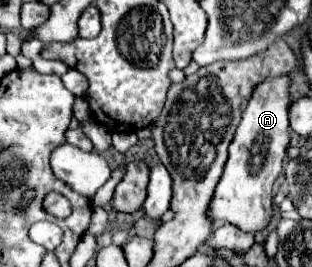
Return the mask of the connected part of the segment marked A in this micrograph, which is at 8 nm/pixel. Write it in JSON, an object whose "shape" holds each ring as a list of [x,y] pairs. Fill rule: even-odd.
{"shape":[[[280,76],[262,82],[254,90],[230,144],[222,180],[218,182],[208,208],[212,224],[228,222],[246,234],[256,234],[268,226],[272,218],[272,186],[282,172],[282,162],[290,142],[288,84],[288,76]]]}

